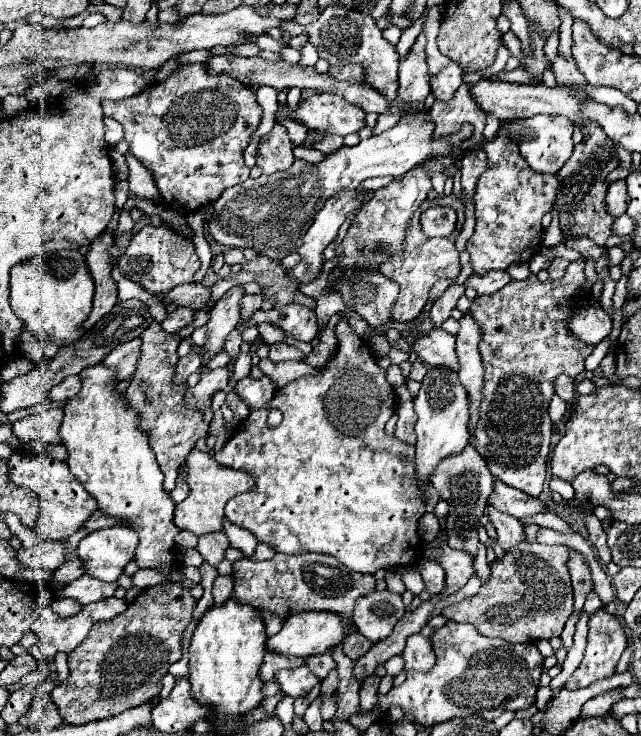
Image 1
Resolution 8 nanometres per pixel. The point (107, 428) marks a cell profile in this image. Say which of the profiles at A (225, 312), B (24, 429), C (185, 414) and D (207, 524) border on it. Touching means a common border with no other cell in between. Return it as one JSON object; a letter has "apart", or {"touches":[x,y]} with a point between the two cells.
{"A":"apart","B":{"touches":[60,426]},"C":{"touches":[147,442]},"D":{"touches":[173,519]}}

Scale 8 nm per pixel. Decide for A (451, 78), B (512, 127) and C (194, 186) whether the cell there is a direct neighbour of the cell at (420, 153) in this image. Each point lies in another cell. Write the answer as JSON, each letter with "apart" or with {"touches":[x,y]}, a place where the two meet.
{"A":"apart","B":"apart","C":{"touches":[229,187]}}

